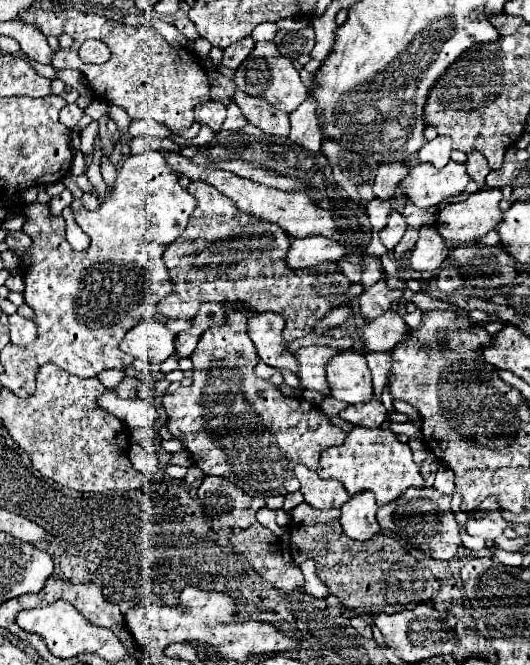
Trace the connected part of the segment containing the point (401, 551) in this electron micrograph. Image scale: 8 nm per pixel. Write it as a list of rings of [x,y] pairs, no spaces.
[[[296,525],[292,527],[290,541],[294,563],[300,565],[312,559],[318,579],[352,611],[396,613],[410,605],[426,603],[440,591],[440,583],[430,569],[414,559],[398,537],[374,535],[370,541],[352,541],[342,533],[340,525]]]

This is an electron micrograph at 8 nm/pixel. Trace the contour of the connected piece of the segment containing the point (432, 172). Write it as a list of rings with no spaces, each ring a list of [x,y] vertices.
[[[450,161],[444,169],[436,169],[428,163],[420,163],[402,181],[404,197],[418,207],[434,207],[442,201],[456,197],[470,183],[466,165]]]

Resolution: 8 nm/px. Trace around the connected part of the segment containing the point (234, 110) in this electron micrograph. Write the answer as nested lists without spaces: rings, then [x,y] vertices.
[[[230,101],[230,103],[228,103],[228,117],[226,117],[222,129],[226,129],[226,131],[240,131],[246,123],[248,123],[248,121],[246,121],[246,117],[242,115],[242,111],[234,105],[234,101]]]

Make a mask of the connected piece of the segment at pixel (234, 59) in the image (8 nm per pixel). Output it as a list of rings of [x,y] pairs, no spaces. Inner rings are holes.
[[[246,37],[246,39],[240,39],[240,41],[232,43],[228,49],[224,49],[222,65],[228,67],[228,69],[236,69],[250,55],[254,45],[256,45],[256,41],[252,37]]]

